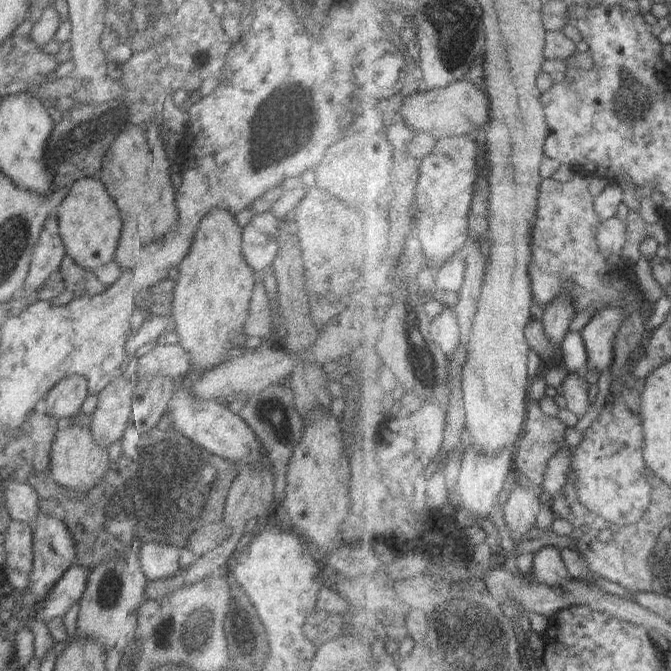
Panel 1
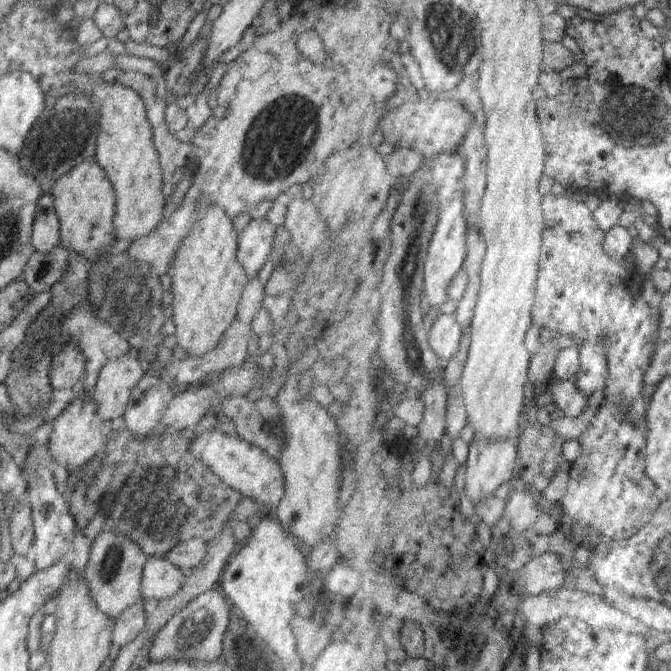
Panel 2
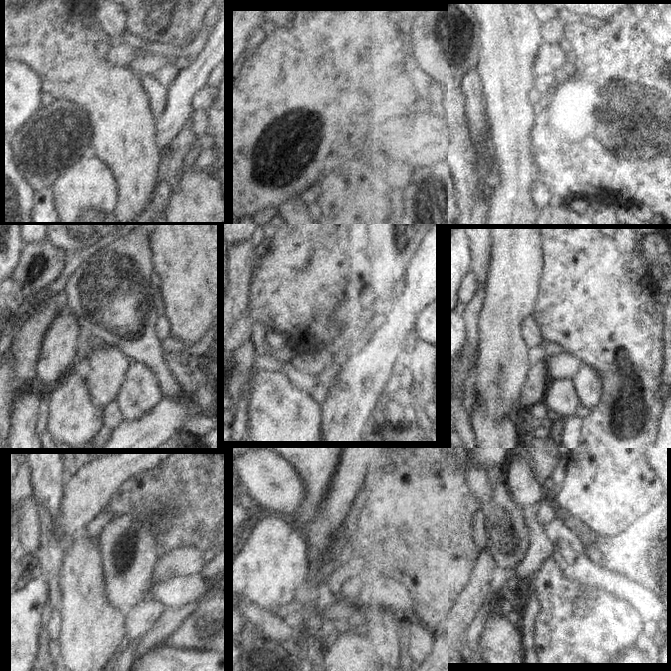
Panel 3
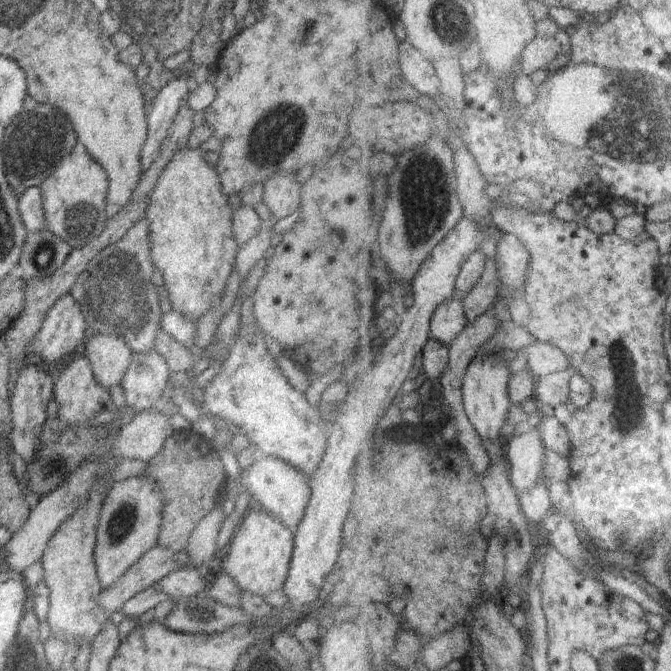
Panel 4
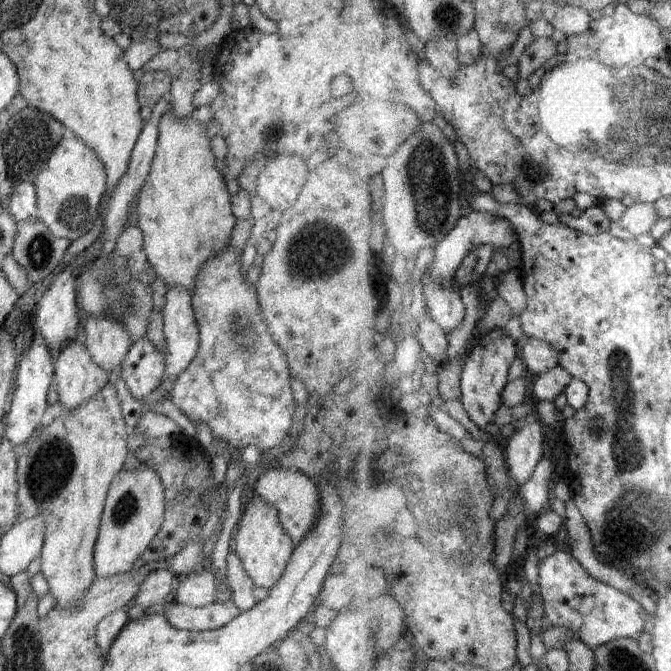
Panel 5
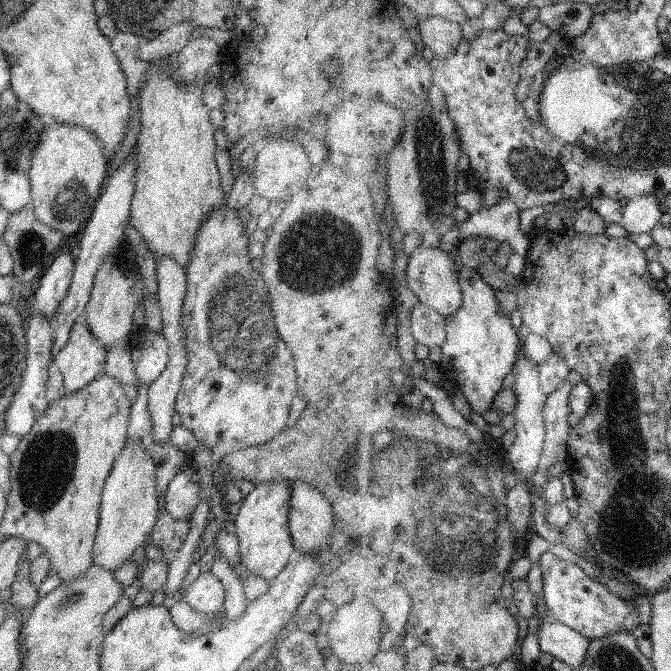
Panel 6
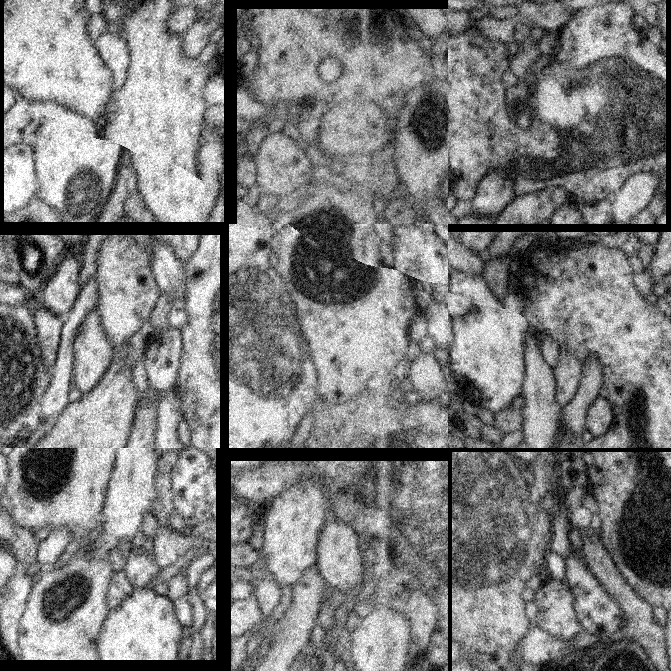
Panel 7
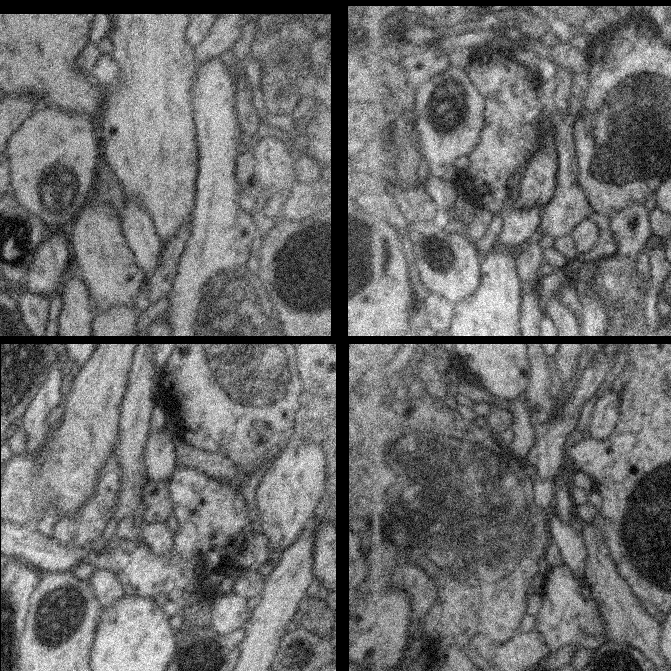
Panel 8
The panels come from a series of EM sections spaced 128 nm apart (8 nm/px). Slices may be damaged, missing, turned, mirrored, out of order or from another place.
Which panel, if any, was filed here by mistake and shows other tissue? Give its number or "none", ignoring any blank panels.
none

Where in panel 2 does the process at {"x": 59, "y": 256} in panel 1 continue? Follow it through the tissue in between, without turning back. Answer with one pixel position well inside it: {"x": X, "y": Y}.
{"x": 46, "y": 236}

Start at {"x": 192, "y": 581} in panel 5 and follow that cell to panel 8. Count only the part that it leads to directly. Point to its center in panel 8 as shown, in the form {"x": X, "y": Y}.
{"x": 232, "y": 612}

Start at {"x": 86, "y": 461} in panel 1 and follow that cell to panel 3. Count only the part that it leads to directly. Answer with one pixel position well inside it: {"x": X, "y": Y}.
{"x": 73, "y": 420}

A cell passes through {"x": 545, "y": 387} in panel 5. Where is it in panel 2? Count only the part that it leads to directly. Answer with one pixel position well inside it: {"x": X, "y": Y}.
{"x": 568, "y": 395}

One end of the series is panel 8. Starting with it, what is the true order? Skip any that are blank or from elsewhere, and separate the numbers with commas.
8, 7, 6, 5, 4, 3, 2, 1

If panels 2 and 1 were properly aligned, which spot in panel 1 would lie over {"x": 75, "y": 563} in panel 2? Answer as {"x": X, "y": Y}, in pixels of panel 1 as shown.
{"x": 73, "y": 576}

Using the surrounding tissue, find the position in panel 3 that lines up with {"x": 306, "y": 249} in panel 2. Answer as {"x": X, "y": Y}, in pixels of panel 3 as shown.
{"x": 294, "y": 242}

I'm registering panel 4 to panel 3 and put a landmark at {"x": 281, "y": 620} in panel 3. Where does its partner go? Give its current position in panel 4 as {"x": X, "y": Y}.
{"x": 272, "y": 619}

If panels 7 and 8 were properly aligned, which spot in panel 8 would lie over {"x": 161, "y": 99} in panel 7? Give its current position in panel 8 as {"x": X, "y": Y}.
{"x": 165, "y": 120}

